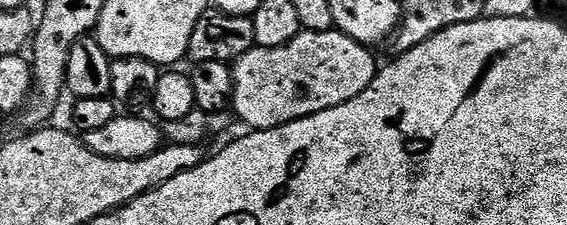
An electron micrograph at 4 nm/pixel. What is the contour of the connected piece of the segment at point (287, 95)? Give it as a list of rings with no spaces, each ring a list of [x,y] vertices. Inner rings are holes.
[[[330,30],[327,32],[301,31],[291,42],[274,48],[253,47],[243,54],[232,65],[233,70],[233,103],[232,111],[236,119],[246,124],[246,129],[260,130],[278,128],[287,122],[295,122],[299,118],[307,118],[311,114],[319,114],[319,110],[331,110],[331,106],[343,106],[343,102],[351,102],[376,78],[379,63],[372,56],[370,49],[364,44],[355,42],[347,34]]]

